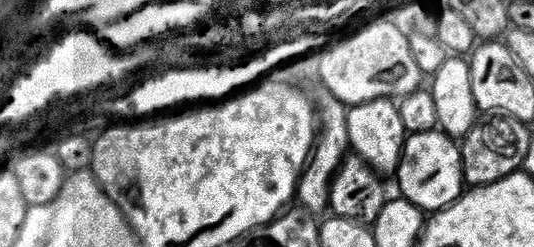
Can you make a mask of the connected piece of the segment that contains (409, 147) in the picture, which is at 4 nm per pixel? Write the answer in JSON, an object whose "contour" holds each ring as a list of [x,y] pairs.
{"contour":[[[436,129],[412,133],[405,142],[405,149],[401,151],[401,160],[395,171],[400,197],[411,204],[415,204],[423,212],[436,212],[450,206],[463,193],[463,179],[461,177],[461,155],[448,134]]]}

